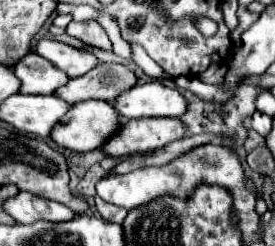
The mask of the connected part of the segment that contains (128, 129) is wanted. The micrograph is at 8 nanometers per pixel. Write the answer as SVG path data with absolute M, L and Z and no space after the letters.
M139 118L123 124L119 136L113 136L103 150L107 156L131 156L135 152L153 152L175 140L185 138L187 126L181 118Z

